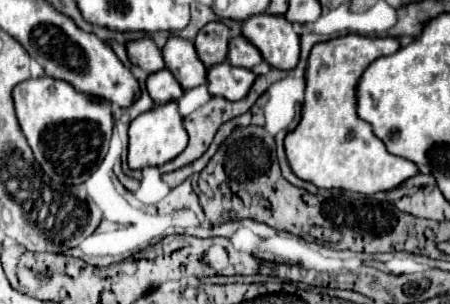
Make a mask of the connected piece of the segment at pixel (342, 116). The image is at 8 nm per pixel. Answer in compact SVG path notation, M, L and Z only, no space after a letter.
M351 33L351 35L337 37L325 43L317 43L311 49L307 75L305 75L307 89L305 89L303 117L299 125L295 127L295 131L291 131L285 137L287 161L299 179L309 181L323 189L347 189L347 191L369 195L369 193L379 193L379 191L391 191L399 187L403 181L407 181L409 177L415 177L419 173L413 161L391 155L385 149L385 145L375 137L373 127L357 115L357 85L359 85L363 71L375 59L397 53L399 47L401 47L399 39L393 39L393 37L363 37L363 35Z

